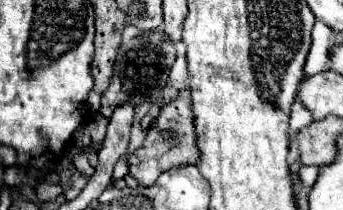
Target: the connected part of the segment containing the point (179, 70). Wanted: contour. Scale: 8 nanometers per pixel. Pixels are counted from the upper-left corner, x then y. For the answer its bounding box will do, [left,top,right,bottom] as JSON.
[171,54,187,96]

